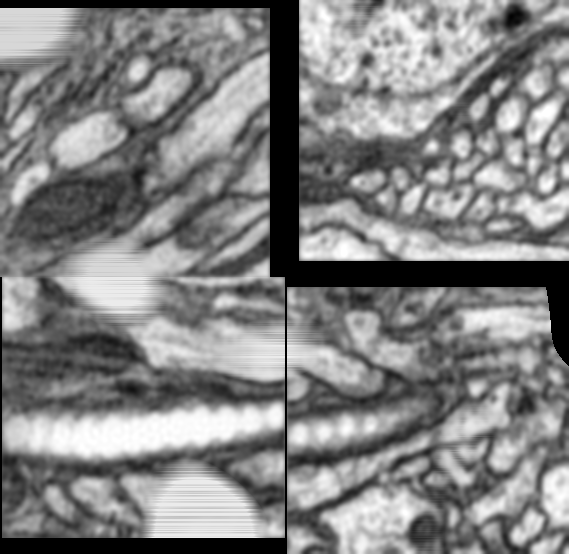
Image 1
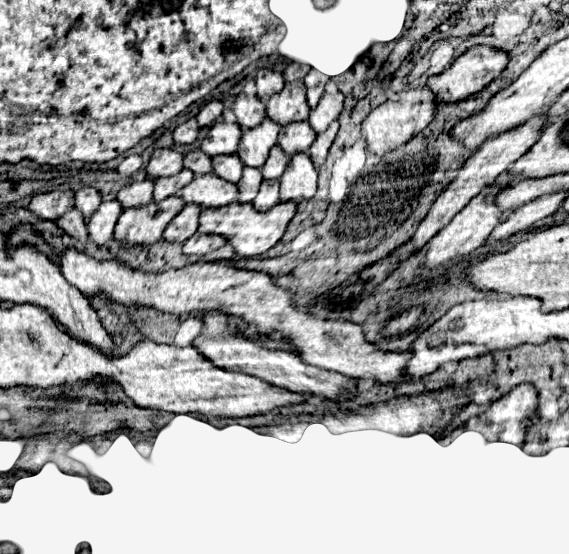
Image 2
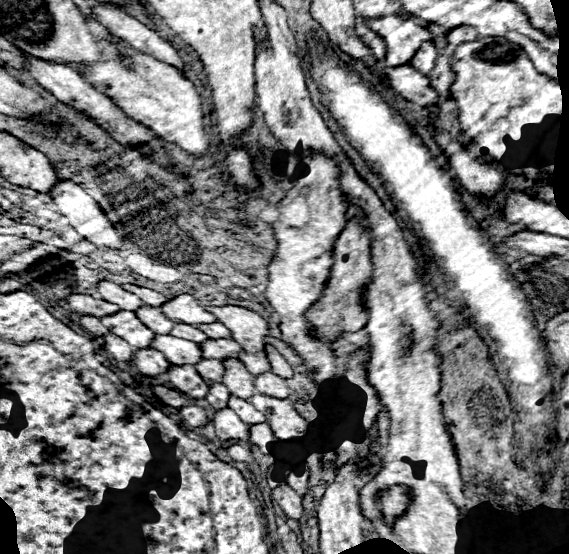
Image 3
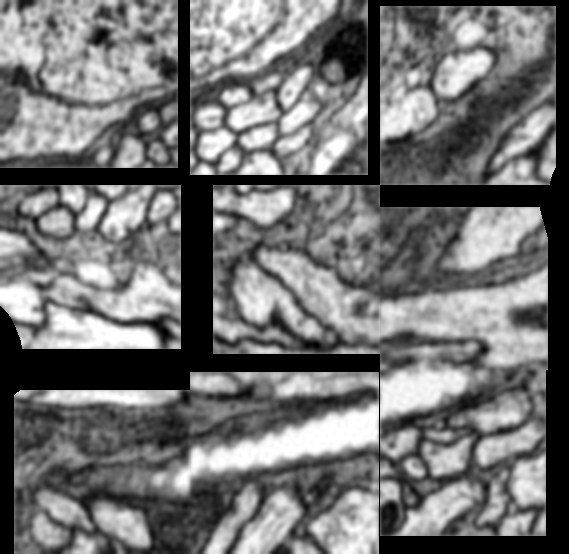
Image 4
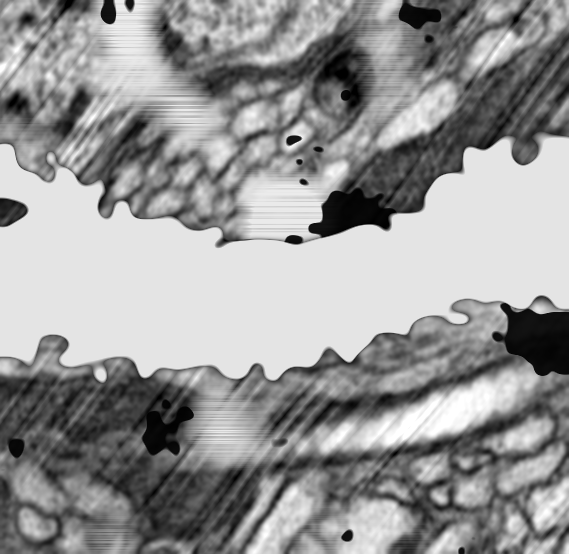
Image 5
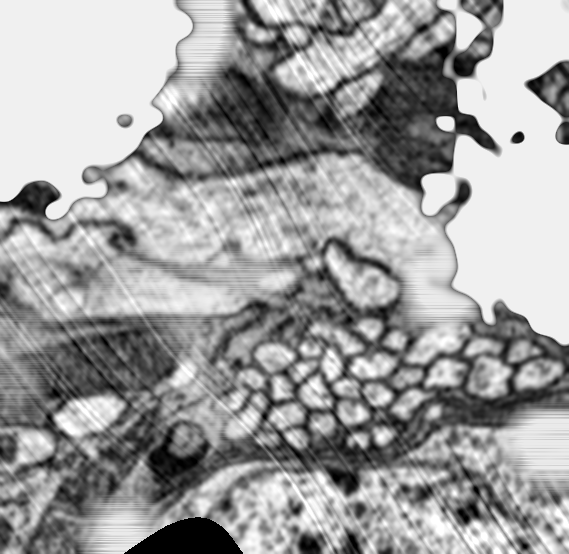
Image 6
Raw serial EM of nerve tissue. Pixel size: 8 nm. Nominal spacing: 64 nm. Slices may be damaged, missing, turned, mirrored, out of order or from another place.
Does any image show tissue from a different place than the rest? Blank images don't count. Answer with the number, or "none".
none

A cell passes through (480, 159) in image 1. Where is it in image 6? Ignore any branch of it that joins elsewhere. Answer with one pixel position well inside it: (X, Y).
(405, 376)

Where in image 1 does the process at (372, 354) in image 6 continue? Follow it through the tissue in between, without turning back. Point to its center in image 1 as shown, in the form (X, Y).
(496, 174)

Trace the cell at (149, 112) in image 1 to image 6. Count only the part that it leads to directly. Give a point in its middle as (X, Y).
(6, 449)

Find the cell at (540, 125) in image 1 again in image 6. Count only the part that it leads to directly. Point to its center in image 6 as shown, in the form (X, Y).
(314, 394)

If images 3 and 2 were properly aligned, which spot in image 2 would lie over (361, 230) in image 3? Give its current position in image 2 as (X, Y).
(290, 378)

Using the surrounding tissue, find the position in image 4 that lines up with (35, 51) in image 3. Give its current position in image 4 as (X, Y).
(551, 126)

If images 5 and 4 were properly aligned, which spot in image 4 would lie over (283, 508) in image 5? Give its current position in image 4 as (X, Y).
(266, 514)

